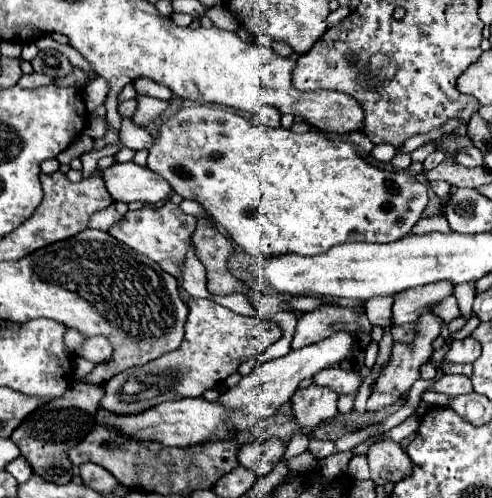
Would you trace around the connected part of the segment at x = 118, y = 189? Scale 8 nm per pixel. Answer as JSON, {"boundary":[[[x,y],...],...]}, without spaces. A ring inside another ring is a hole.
{"boundary":[[[114,162],[100,176],[116,202],[160,202],[172,192],[162,176],[134,162]]]}

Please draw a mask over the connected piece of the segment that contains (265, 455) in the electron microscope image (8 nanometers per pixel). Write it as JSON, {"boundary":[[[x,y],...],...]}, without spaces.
{"boundary":[[[268,438],[268,442],[252,442],[240,448],[238,462],[260,478],[270,474],[274,464],[282,460],[286,446],[288,442],[280,442],[280,438]]]}

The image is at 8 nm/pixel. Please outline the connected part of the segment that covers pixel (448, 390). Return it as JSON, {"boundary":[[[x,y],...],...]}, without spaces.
{"boundary":[[[440,376],[428,390],[442,392],[446,396],[460,396],[472,392],[472,382],[468,376]]]}

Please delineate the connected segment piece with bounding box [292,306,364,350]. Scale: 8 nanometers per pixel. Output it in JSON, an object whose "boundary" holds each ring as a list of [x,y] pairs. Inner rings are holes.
{"boundary":[[[320,306],[314,312],[306,312],[298,320],[292,348],[298,350],[316,344],[328,338],[332,332],[340,332],[340,330],[354,332],[362,328],[364,328],[364,318],[358,312],[340,306]]]}

